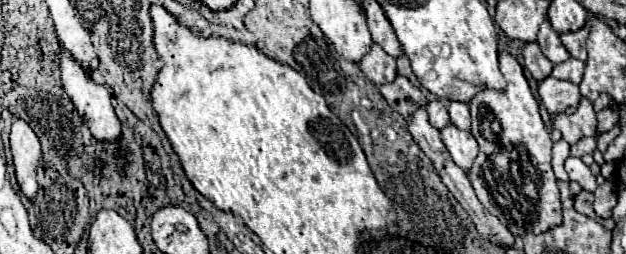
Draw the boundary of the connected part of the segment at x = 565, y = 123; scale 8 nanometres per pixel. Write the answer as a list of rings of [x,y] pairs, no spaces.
[[[584,98],[574,114],[564,114],[564,112],[554,114],[552,124],[554,124],[554,128],[558,128],[562,132],[562,138],[572,146],[584,136],[594,136],[598,120],[596,120],[592,102]]]

